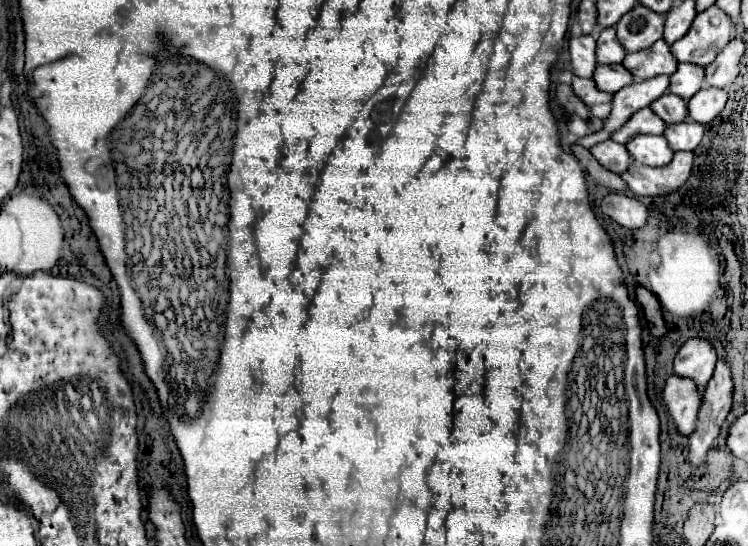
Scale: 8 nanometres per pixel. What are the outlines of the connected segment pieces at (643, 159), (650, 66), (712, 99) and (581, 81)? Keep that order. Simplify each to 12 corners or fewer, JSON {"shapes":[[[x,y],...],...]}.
{"shapes":[[[636,136],[626,150],[636,164],[666,166],[674,156],[664,136]],[[658,40],[648,50],[626,54],[622,66],[636,80],[674,74],[678,62]],[[704,86],[690,98],[688,116],[708,124],[722,112],[724,90]],[[572,78],[572,92],[586,102],[610,102],[612,94],[600,92],[594,80]]]}

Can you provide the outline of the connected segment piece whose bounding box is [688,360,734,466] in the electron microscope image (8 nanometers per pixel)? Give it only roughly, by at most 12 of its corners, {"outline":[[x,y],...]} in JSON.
{"outline":[[718,360],[704,390],[688,464],[702,466],[732,406],[732,374]]}

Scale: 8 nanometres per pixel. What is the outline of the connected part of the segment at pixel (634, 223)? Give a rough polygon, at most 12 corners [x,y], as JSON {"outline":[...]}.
{"outline":[[612,192],[600,210],[624,228],[642,228],[648,210],[630,194]]}

